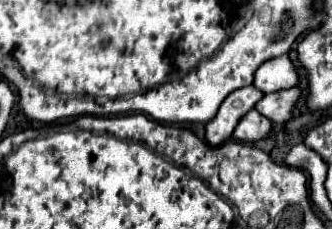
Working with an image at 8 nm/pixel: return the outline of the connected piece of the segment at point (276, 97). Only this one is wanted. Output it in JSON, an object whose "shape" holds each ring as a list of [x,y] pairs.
{"shape":[[[290,88],[290,90],[280,90],[266,94],[258,104],[256,110],[262,112],[266,118],[270,118],[276,124],[284,124],[294,116],[294,108],[298,106],[298,100],[302,96],[300,88]]]}

